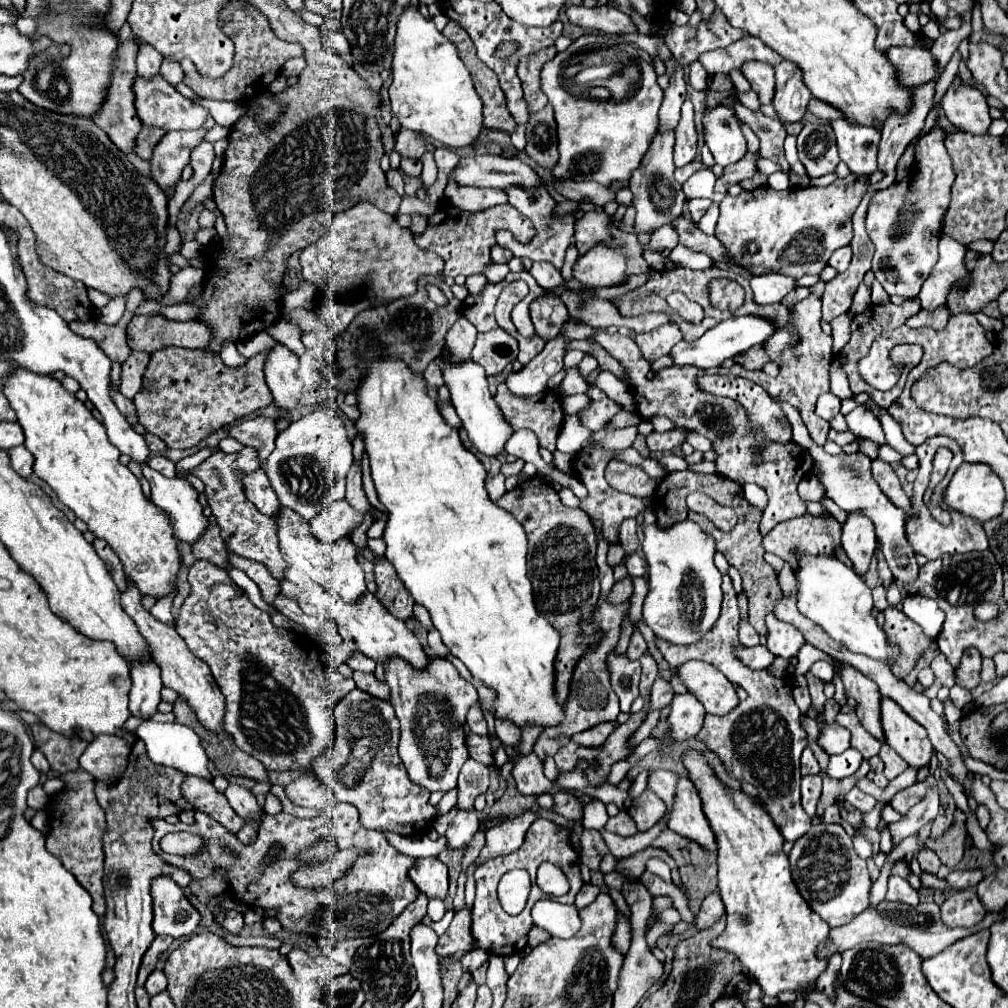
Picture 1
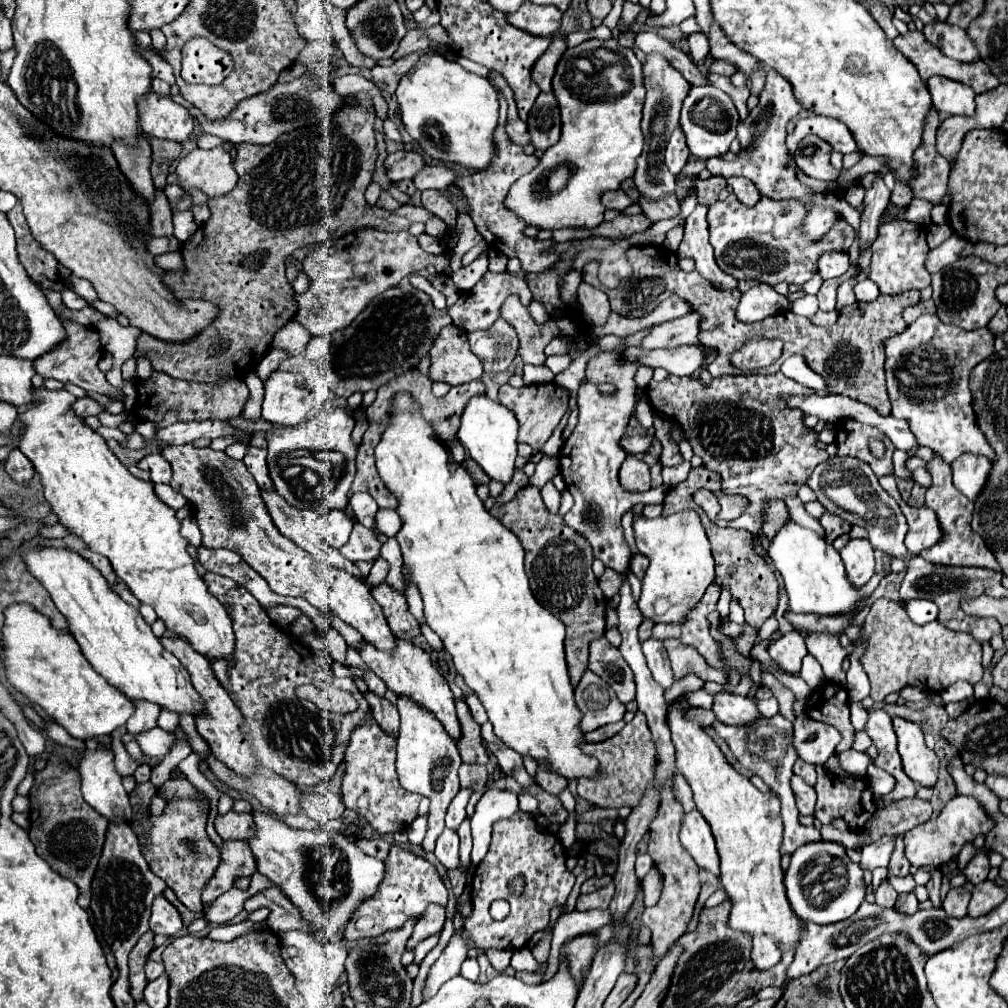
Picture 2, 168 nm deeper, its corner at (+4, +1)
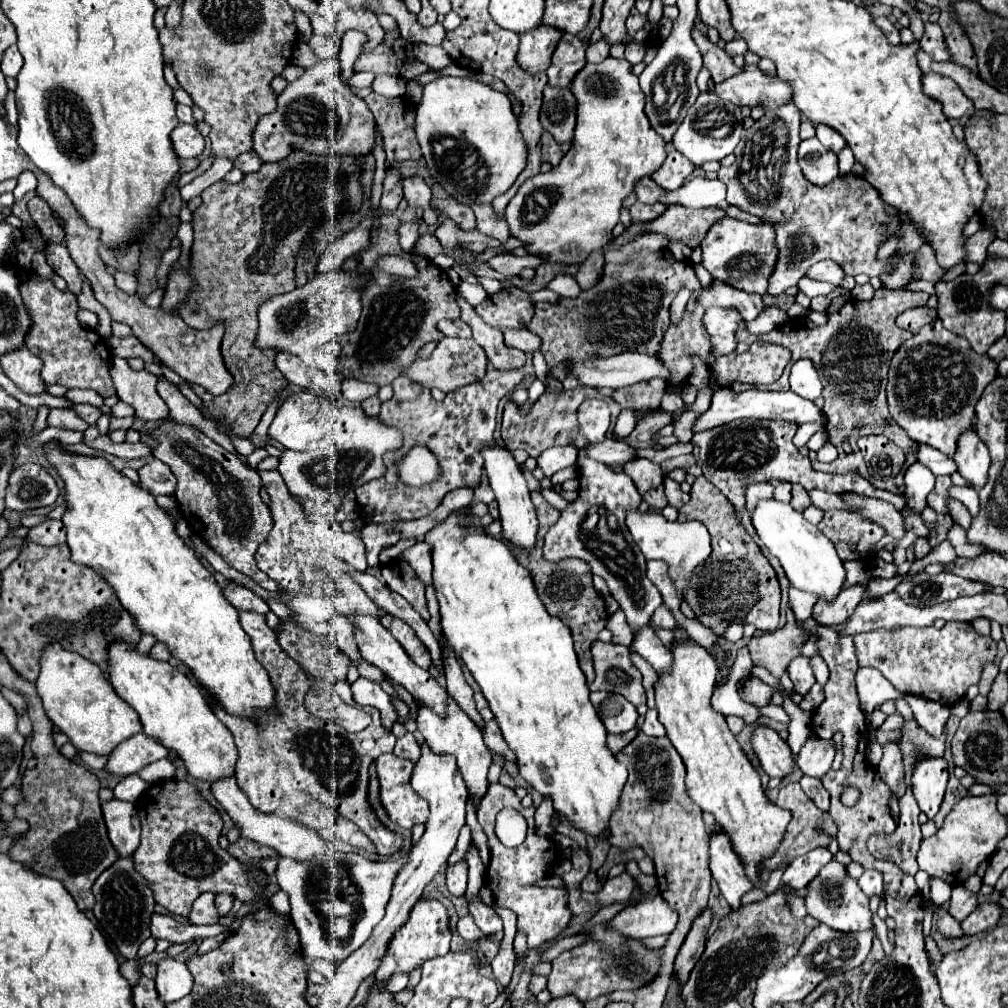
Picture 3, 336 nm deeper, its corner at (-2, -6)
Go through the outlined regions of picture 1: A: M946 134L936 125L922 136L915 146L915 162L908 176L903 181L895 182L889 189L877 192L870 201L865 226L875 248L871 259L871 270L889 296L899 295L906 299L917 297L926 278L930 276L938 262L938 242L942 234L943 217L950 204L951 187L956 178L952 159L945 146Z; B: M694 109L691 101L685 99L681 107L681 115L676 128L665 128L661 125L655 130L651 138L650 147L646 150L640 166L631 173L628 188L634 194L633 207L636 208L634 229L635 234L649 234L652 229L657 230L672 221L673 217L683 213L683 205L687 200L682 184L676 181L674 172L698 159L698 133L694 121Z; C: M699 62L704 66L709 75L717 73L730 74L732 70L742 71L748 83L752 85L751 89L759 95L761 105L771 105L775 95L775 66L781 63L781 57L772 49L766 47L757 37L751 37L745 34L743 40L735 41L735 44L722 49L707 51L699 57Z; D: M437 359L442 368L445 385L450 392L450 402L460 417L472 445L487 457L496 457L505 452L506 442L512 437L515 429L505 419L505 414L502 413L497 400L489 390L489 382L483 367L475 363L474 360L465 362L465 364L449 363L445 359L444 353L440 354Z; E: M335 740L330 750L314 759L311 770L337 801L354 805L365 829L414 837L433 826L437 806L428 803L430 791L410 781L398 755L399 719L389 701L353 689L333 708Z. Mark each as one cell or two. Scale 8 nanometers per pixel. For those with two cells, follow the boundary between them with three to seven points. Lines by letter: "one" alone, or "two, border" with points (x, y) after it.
A: one
B: two, border (674, 129), (672, 162), (676, 168)
C: two, border (774, 66), (770, 62), (748, 59), (740, 69)
D: one
E: one

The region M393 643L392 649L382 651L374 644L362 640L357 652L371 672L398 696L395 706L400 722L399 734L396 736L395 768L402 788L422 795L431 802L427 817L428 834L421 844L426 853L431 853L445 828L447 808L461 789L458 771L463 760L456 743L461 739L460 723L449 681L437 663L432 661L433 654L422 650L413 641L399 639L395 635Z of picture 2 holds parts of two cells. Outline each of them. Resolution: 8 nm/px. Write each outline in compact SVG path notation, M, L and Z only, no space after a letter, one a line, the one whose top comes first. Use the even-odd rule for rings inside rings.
M394 635L394 647L389 651L382 651L366 640L360 642L360 658L364 664L384 681L387 689L393 690L397 696L406 696L424 709L430 711L443 724L447 735L456 742L461 739L460 723L455 710L455 699L449 688L445 674L432 661L433 654L419 648L413 641L399 639Z
M398 696L396 709L400 716L399 734L397 734L395 768L398 780L406 791L422 795L431 802L429 807L428 834L422 841L421 848L431 853L445 828L445 814L450 802L458 794L459 766L463 762L457 743L447 735L443 724L435 719L430 711L425 711L406 696Z

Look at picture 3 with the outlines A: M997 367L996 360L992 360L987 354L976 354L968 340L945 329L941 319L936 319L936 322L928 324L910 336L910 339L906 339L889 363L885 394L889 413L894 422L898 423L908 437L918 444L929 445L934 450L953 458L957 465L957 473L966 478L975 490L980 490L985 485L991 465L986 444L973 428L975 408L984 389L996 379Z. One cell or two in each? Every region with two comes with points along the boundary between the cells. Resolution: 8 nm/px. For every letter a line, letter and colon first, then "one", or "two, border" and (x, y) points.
A: two, border (972, 428), (968, 427), (958, 436), (953, 457)

